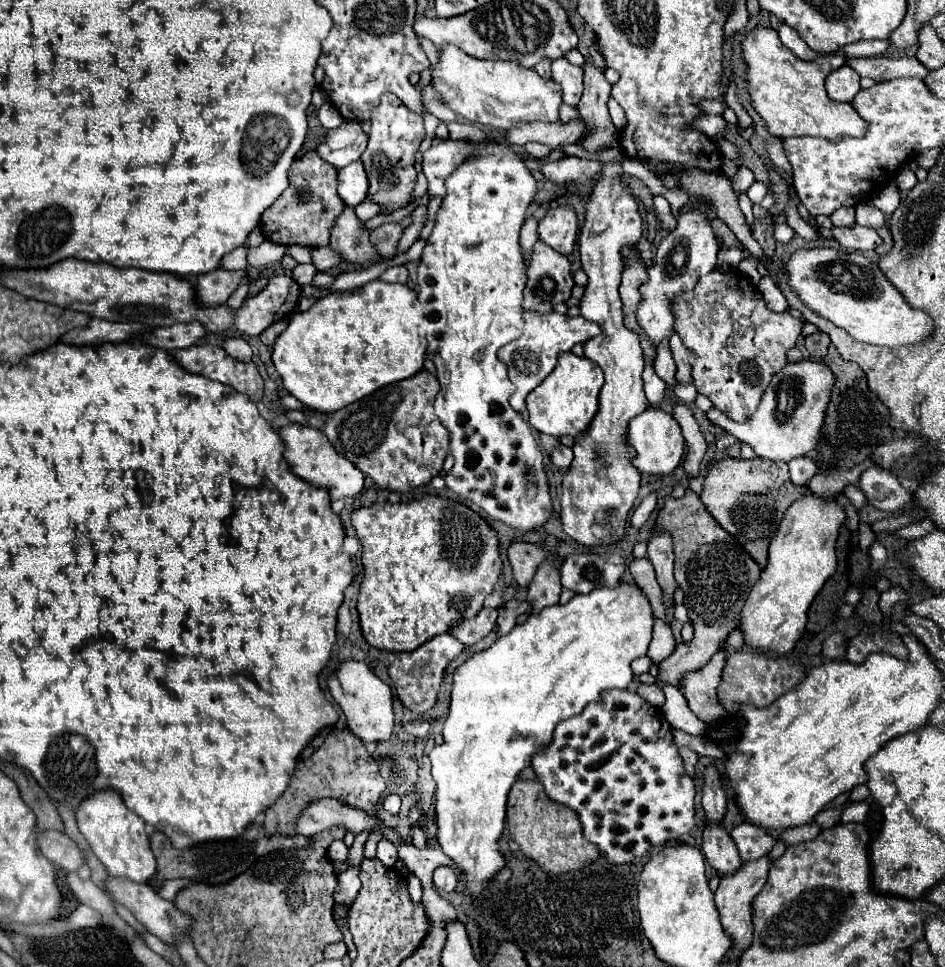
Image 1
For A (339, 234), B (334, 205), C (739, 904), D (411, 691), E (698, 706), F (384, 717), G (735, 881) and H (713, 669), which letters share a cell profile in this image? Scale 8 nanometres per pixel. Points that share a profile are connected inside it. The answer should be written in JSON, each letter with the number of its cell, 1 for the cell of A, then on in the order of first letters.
{"A":1,"B":2,"C":3,"D":4,"E":5,"F":6,"G":3,"H":5}

